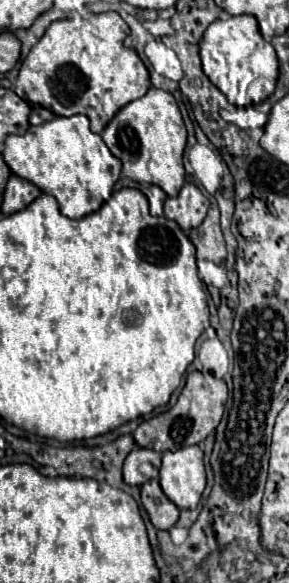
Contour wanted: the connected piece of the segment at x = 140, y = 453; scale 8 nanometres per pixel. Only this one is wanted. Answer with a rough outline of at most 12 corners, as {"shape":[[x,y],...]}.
{"shape":[[134,448],[124,460],[124,482],[158,478],[160,454]]}

